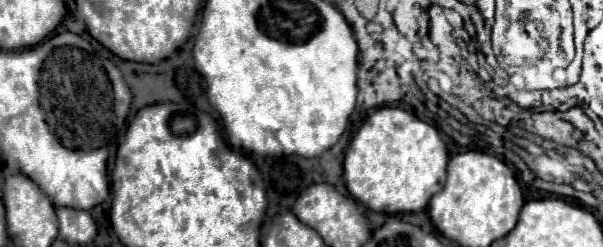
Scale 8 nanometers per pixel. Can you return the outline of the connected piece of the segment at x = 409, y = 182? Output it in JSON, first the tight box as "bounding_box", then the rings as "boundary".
{"bounding_box":[343,107,447,213],"boundary":[[[379,107],[355,133],[343,163],[343,177],[349,193],[377,213],[411,213],[429,205],[429,199],[443,189],[447,169],[447,147],[433,125],[423,123],[413,113],[399,107]]]}

